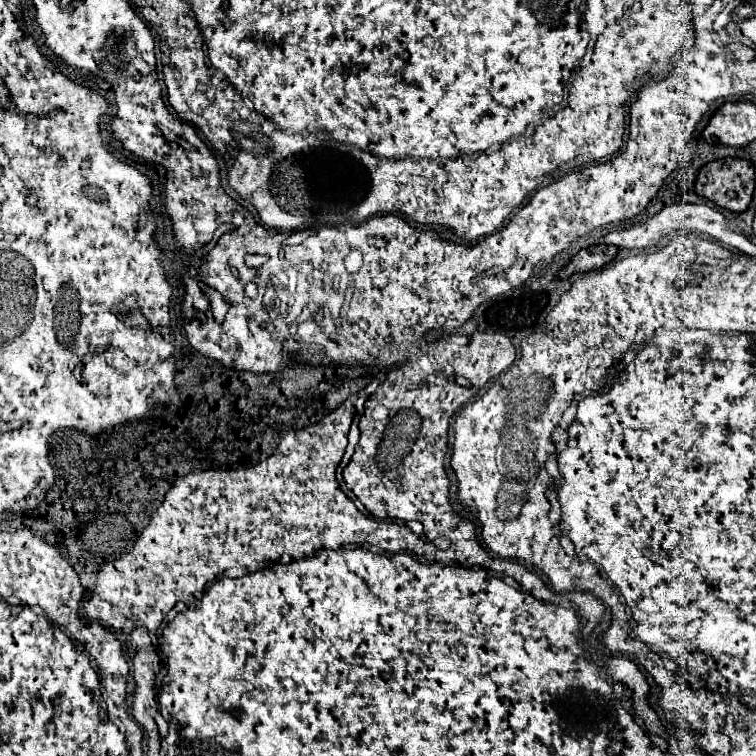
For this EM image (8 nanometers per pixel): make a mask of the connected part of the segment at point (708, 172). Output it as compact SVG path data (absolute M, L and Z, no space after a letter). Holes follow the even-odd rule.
M727 157L703 165L697 175L695 193L713 201L729 211L745 211L751 203L755 187L755 169L747 159ZM735 191L737 199L729 199L727 193Z

